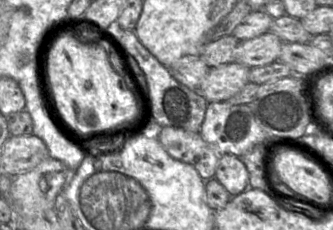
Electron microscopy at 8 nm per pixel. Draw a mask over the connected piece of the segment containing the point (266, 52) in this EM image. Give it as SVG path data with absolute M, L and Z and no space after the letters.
M272 32L239 41L235 61L250 68L271 64L279 59L283 42Z

